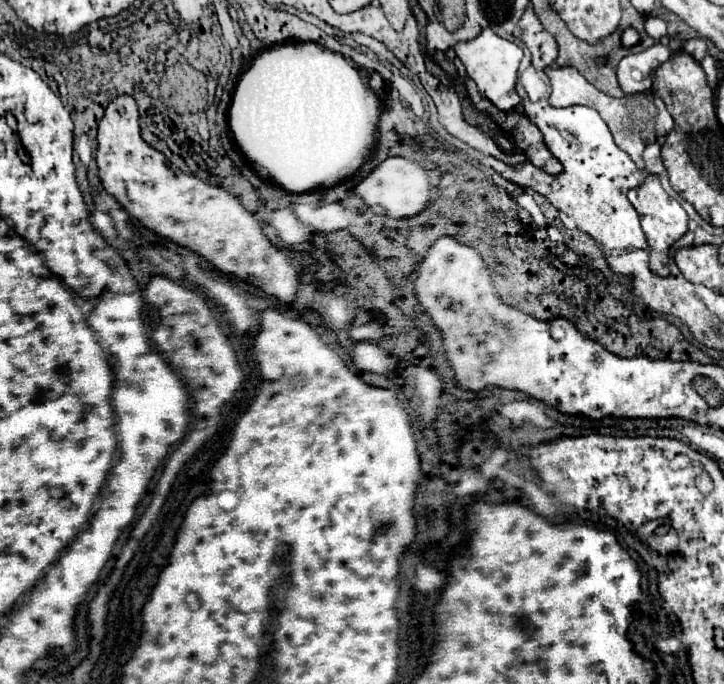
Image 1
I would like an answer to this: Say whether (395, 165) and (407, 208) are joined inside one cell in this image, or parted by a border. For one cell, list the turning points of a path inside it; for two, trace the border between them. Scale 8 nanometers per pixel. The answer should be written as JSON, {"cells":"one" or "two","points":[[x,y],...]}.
{"cells":"one","points":[[398,188]]}

